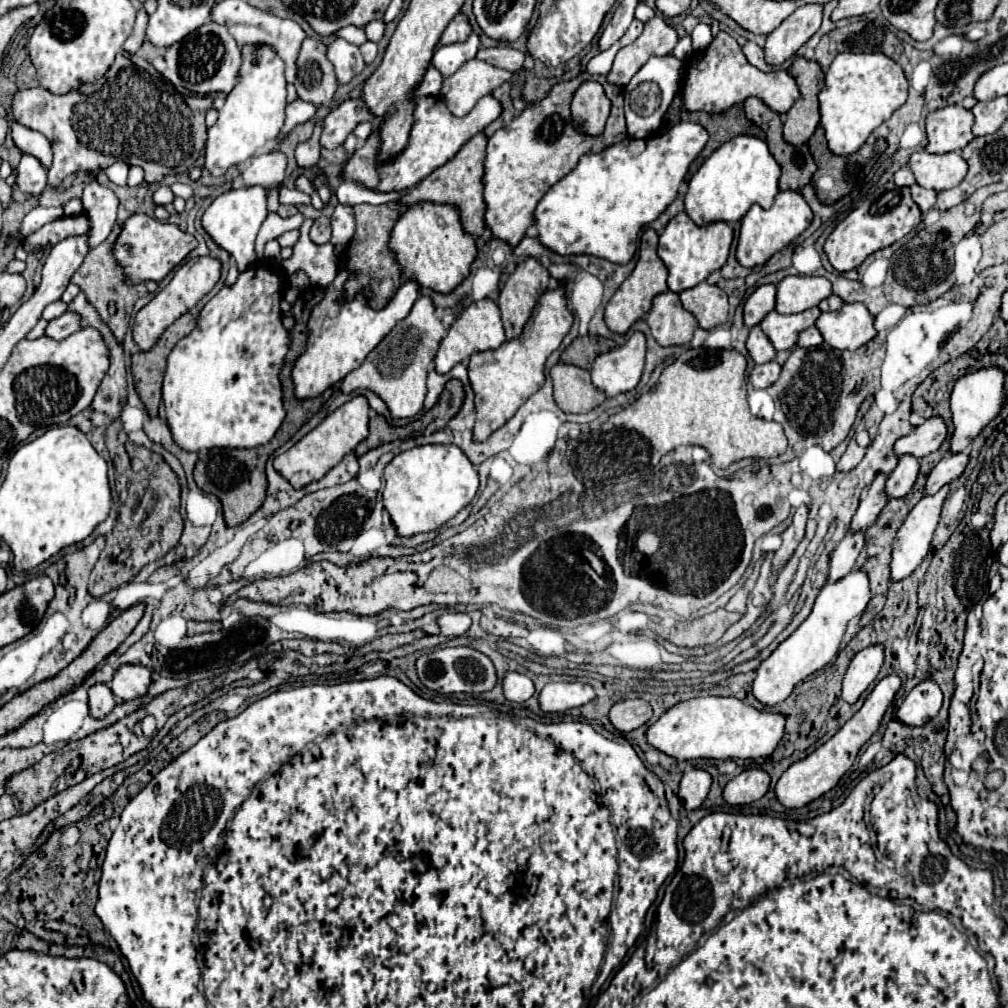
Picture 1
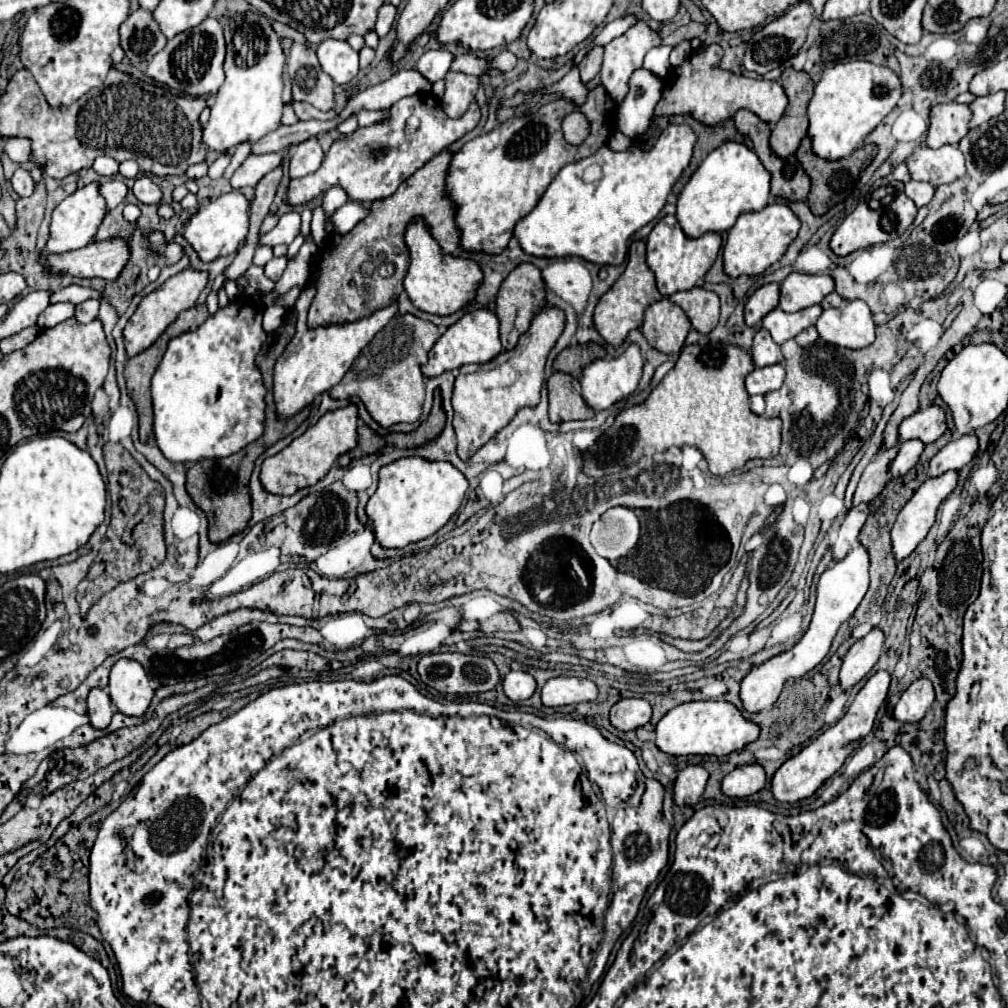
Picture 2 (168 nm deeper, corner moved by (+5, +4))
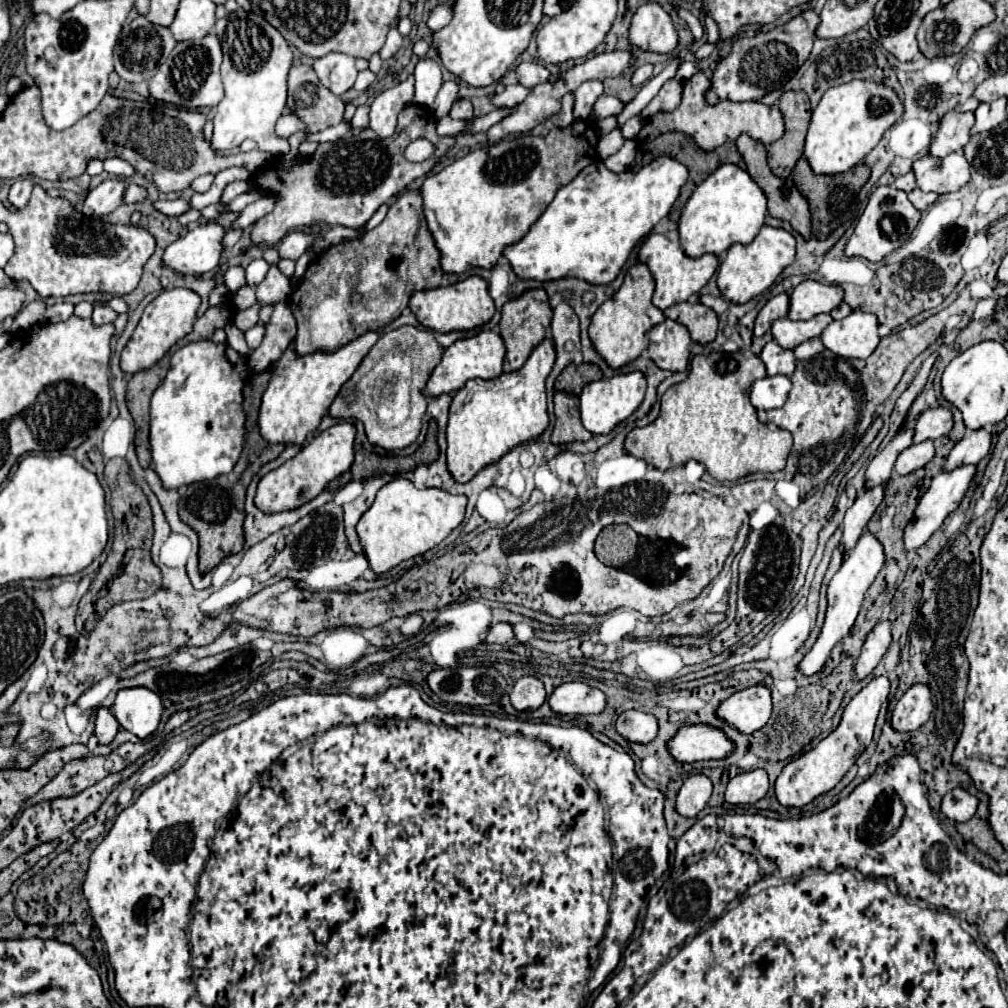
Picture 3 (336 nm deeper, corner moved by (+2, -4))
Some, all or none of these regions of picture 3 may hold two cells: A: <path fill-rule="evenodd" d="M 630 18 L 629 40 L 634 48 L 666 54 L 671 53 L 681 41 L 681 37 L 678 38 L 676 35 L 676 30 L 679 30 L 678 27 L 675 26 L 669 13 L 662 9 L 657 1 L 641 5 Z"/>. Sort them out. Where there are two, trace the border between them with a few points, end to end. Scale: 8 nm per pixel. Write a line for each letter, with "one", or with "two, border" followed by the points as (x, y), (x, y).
A: one

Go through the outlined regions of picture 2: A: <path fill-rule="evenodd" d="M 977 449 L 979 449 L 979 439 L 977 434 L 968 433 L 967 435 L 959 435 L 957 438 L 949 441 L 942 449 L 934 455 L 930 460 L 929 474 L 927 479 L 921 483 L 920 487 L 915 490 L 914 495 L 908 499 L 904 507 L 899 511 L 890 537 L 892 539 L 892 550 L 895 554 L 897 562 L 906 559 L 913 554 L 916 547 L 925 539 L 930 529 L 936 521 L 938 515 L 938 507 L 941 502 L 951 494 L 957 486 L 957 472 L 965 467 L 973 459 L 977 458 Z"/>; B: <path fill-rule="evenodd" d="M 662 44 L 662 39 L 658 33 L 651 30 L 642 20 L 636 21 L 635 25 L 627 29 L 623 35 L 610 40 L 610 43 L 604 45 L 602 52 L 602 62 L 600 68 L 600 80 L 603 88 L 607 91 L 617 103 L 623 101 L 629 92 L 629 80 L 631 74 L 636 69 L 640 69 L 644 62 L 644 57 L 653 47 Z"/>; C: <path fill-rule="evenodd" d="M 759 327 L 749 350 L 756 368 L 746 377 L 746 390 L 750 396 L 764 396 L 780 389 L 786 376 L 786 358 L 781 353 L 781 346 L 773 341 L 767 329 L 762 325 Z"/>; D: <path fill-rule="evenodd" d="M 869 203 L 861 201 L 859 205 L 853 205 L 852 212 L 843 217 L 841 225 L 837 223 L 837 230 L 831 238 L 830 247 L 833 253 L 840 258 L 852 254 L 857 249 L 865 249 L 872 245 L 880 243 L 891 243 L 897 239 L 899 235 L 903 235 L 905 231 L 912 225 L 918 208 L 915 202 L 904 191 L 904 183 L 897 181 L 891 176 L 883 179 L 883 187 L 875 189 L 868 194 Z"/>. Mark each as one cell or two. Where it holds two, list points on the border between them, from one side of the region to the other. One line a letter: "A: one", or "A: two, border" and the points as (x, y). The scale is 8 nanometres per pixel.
A: two, border (957, 471), (947, 470), (937, 476), (930, 476)
B: one
C: two, border (783, 364), (777, 362), (756, 368)
D: one

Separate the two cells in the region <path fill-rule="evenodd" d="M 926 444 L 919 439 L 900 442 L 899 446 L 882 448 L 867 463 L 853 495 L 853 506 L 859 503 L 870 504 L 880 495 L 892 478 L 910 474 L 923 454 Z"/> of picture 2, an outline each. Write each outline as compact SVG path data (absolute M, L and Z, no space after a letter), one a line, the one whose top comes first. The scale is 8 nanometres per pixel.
M911 439L910 441L900 442L898 453L890 466L890 474L892 478L910 474L914 468L917 468L917 463L923 454L926 444L919 439Z
M898 446L882 448L867 463L859 479L859 485L853 495L853 506L859 503L870 504L880 495L883 488L891 481L890 466L898 453Z

